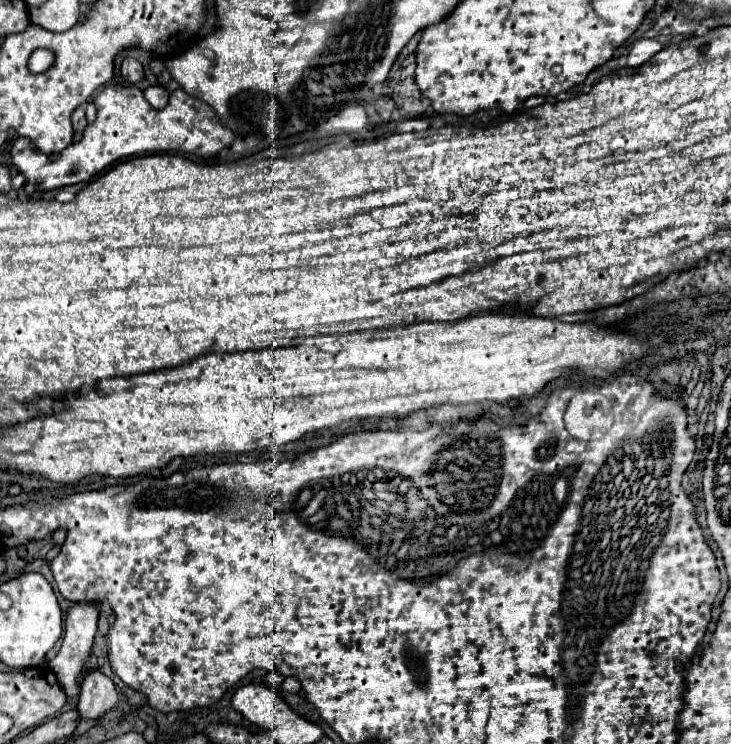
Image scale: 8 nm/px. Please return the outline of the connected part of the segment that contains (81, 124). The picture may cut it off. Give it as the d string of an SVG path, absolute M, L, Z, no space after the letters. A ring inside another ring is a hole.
M80 104L74 112L72 112L72 128L76 134L80 134L86 128L86 116L84 116L84 104Z

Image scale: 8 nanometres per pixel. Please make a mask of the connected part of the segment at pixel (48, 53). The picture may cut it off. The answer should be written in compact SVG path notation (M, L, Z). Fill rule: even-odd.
M38 48L35 50L28 61L28 68L30 72L44 72L52 66L52 51L45 48Z

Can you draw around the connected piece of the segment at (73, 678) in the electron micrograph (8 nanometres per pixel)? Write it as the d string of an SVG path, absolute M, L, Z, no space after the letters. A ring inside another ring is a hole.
M84 602L84 604L74 604L72 608L68 608L62 648L60 648L58 656L48 662L48 666L56 674L60 686L64 688L64 692L68 696L78 696L78 692L80 692L80 678L82 678L84 668L86 668L88 660L90 660L90 650L92 650L92 642L94 642L94 634L96 634L96 622L98 622L96 604Z

